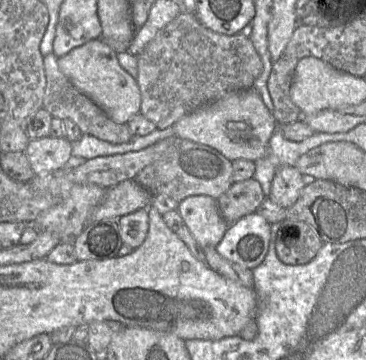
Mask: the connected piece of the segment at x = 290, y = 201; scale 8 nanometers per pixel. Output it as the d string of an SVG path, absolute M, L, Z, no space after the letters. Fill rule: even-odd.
M282 166L275 172L269 197L288 209L298 200L304 186L302 174L295 166Z

